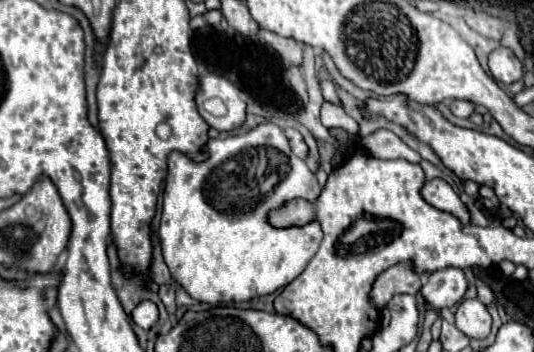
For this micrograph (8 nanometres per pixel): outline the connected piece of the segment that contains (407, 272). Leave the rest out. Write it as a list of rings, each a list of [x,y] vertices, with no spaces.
[[[399,263],[383,271],[371,285],[369,299],[375,309],[383,309],[387,301],[397,293],[415,295],[421,289],[421,277],[411,269],[409,263]]]

